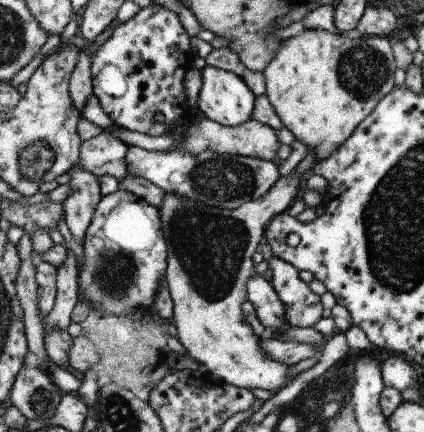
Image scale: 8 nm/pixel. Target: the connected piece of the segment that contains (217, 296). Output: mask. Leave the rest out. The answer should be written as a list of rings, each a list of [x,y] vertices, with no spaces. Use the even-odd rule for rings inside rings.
[[[312,170],[295,175],[293,171],[281,178],[273,189],[261,199],[244,203],[238,208],[219,208],[210,206],[189,196],[177,192],[165,192],[160,207],[162,228],[169,246],[168,281],[174,301],[176,329],[178,341],[187,349],[189,355],[197,360],[206,370],[227,380],[240,388],[251,389],[259,387],[267,391],[275,391],[285,387],[293,378],[287,377],[287,367],[284,363],[274,360],[261,347],[263,337],[254,332],[243,313],[243,304],[248,300],[248,281],[252,277],[253,255],[257,253],[259,244],[264,242],[266,228],[275,216],[285,213],[289,207],[301,197],[306,178]]]

